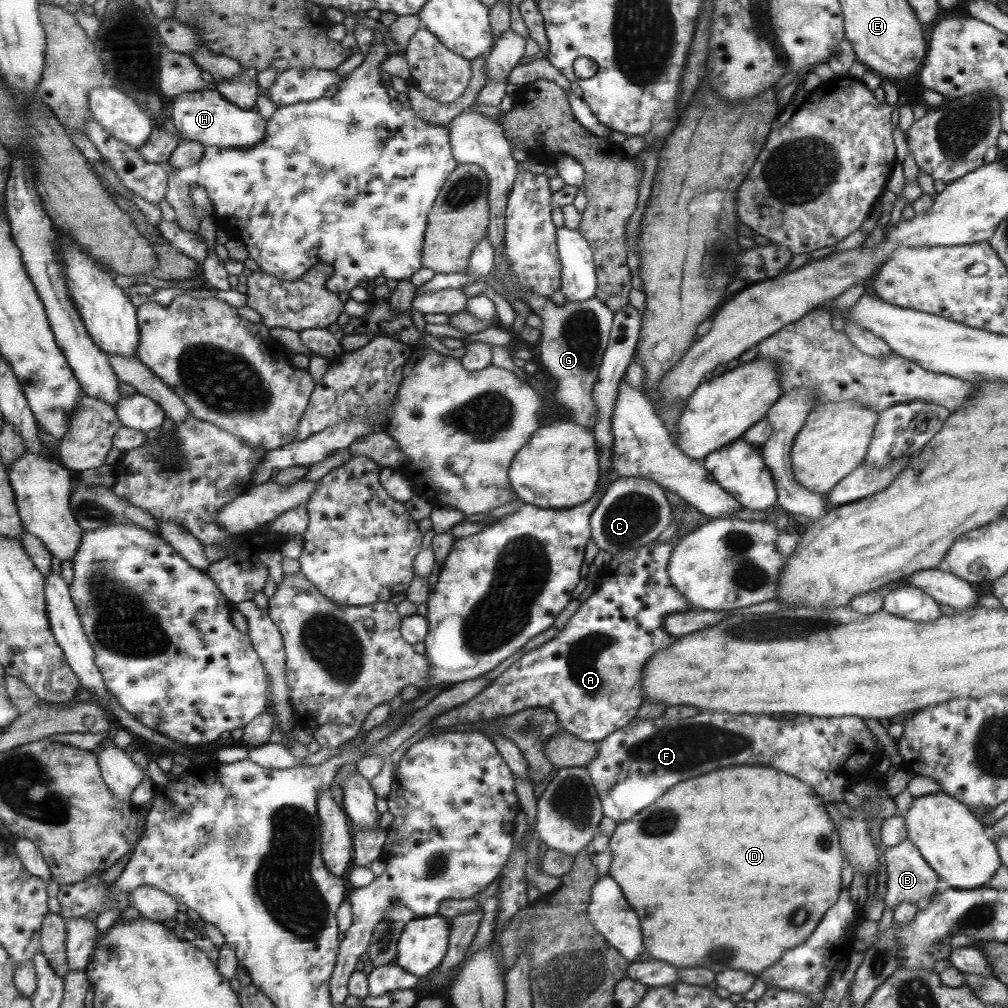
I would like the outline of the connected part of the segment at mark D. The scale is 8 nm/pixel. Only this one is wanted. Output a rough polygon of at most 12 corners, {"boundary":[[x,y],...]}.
{"boundary":[[769,766],[610,836],[651,958],[757,973],[838,900],[821,798]]}

